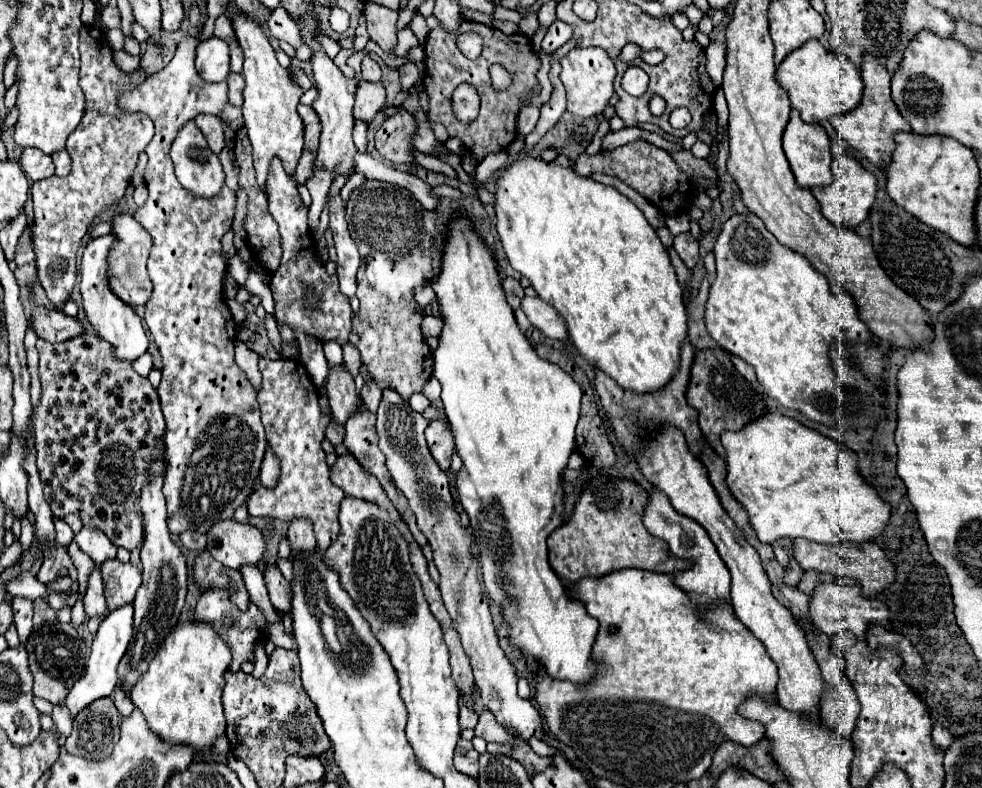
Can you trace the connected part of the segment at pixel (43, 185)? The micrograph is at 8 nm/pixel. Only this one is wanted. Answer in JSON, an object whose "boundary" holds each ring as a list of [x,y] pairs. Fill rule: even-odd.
{"boundary":[[[84,26],[80,32],[80,86],[86,94],[86,114],[80,126],[70,134],[66,150],[72,158],[72,172],[66,178],[50,176],[34,182],[34,220],[32,242],[38,280],[46,290],[46,296],[60,308],[74,288],[76,280],[76,250],[84,238],[90,222],[124,196],[130,176],[136,168],[138,154],[154,136],[152,120],[144,114],[124,114],[116,108],[116,96],[120,90],[136,88],[144,82],[144,72],[134,72],[134,84],[130,76],[120,72],[112,60],[112,48],[100,26]]]}

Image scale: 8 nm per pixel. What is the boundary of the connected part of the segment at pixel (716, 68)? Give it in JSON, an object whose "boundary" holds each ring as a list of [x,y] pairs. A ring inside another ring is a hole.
{"boundary":[[[712,40],[710,46],[706,48],[706,58],[708,58],[708,74],[712,76],[712,82],[716,86],[722,84],[722,70],[724,70],[724,54],[726,46],[720,40]]]}

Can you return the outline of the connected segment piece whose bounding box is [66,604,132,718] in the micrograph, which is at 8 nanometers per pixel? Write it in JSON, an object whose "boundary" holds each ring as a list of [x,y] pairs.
{"boundary":[[[126,604],[114,612],[110,612],[104,622],[100,624],[98,632],[96,632],[96,638],[92,642],[92,650],[90,650],[90,656],[88,656],[88,662],[86,662],[86,672],[84,676],[74,684],[74,688],[70,690],[68,698],[66,698],[66,708],[70,712],[70,716],[74,718],[80,710],[84,710],[88,704],[92,704],[94,700],[98,698],[104,698],[104,696],[110,696],[116,688],[116,668],[120,664],[120,658],[124,656],[126,648],[128,648],[128,642],[132,638],[132,606]]]}

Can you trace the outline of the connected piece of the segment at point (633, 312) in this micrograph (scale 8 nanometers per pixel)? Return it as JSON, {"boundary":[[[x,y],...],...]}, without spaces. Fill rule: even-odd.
{"boundary":[[[530,156],[514,160],[512,164],[504,166],[496,174],[494,198],[496,198],[496,202],[494,202],[496,230],[500,234],[500,242],[504,246],[504,252],[508,256],[512,268],[518,270],[522,276],[526,276],[530,280],[530,284],[534,286],[534,290],[538,292],[538,296],[542,300],[546,300],[548,304],[552,304],[560,312],[560,316],[566,320],[568,334],[570,334],[574,348],[592,366],[596,366],[602,372],[606,372],[608,376],[612,376],[622,388],[628,388],[634,392],[654,392],[654,390],[660,390],[664,384],[668,384],[668,380],[672,380],[672,376],[676,374],[676,368],[680,362],[680,344],[684,342],[684,338],[688,334],[688,316],[686,316],[686,306],[682,300],[682,288],[680,288],[676,272],[670,264],[668,252],[662,246],[656,230],[646,222],[644,214],[616,188],[594,182],[592,178],[578,176],[572,168],[564,168],[554,162],[544,162],[542,158],[530,158]]]}

